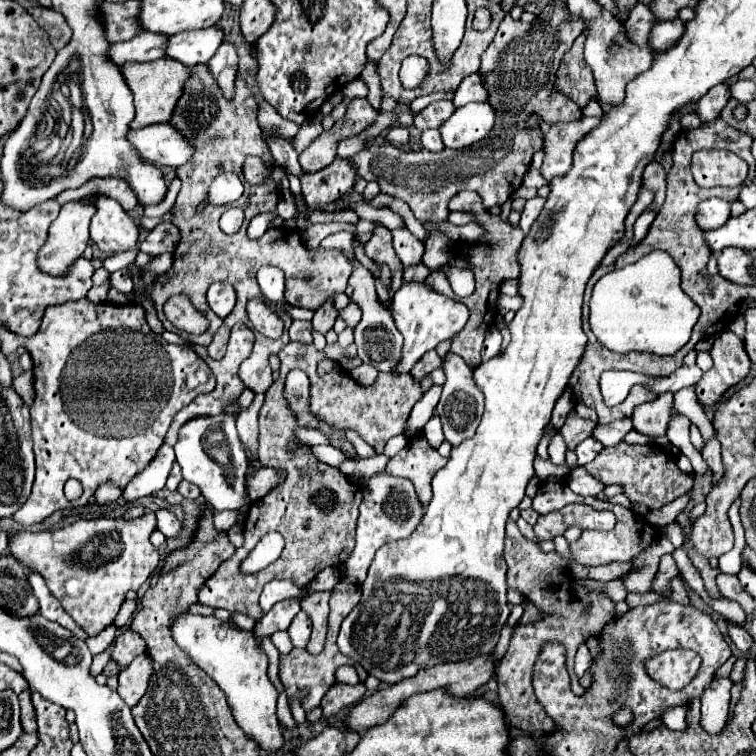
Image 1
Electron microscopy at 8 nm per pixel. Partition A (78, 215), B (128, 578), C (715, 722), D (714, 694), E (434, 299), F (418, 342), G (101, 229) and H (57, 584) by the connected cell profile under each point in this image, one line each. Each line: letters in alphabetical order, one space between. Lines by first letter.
A
B H
C D
E F
G

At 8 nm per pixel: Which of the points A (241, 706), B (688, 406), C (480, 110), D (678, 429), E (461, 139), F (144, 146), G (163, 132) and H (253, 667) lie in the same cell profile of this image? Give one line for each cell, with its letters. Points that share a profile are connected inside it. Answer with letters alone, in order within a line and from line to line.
A H
B
C E
D
F G

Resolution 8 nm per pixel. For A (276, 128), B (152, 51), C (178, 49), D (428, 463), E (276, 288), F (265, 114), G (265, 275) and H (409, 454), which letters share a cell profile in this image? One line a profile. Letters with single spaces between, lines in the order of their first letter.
A F
B
C
D H
E G

